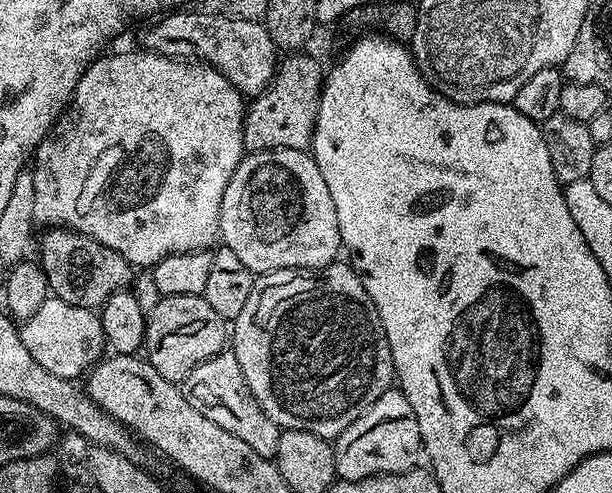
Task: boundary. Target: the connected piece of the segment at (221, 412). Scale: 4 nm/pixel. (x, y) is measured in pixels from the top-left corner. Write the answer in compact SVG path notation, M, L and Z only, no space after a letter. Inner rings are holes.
M225 349L209 361L197 365L197 369L183 379L181 390L185 401L189 401L193 409L205 413L209 421L221 425L221 429L233 433L233 437L241 437L245 445L252 447L253 453L261 453L261 457L274 460L281 429L253 397L245 381L245 373L241 373L241 365L237 365L234 351Z

